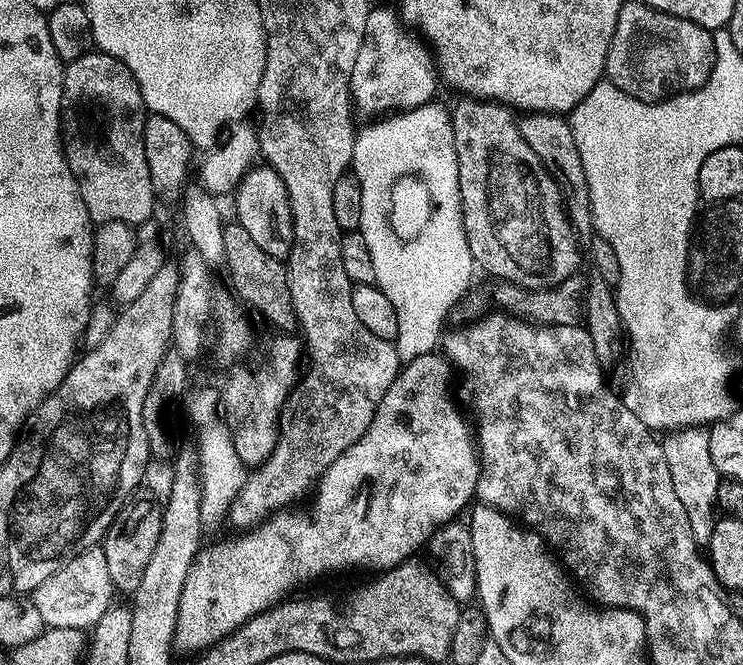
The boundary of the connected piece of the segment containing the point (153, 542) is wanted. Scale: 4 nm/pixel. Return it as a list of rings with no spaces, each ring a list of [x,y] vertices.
[[[133,494],[125,500],[102,541],[110,582],[117,593],[131,594],[138,590],[142,574],[146,574],[150,554],[154,554],[154,546],[158,546],[158,534],[162,534],[164,509],[161,501],[154,499],[151,494],[140,495]]]

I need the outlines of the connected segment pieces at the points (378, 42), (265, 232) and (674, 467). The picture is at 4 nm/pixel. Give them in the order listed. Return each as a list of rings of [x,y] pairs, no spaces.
[[[369,7],[366,14],[366,34],[362,38],[362,46],[358,46],[354,74],[350,76],[352,103],[357,109],[365,108],[368,112],[376,112],[372,114],[395,114],[401,110],[433,103],[435,96],[432,95],[436,92],[436,84],[438,85],[438,72],[433,67],[434,56],[429,45],[417,36],[408,32],[407,26],[400,21],[400,16],[394,9]]]
[[[260,162],[248,169],[238,182],[234,198],[236,198],[235,223],[242,226],[250,234],[250,239],[258,246],[258,250],[266,250],[274,258],[283,261],[292,249],[294,238],[294,222],[290,214],[290,198],[286,194],[286,186],[282,178],[267,163]]]
[[[701,427],[677,431],[670,440],[663,441],[666,454],[666,466],[670,466],[670,479],[674,481],[674,491],[678,493],[678,502],[686,509],[686,518],[690,518],[690,530],[697,545],[707,546],[714,534],[718,519],[718,486],[722,479],[710,458],[710,438]]]

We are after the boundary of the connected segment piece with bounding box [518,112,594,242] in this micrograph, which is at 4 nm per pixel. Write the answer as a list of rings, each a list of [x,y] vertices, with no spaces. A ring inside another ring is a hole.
[[[529,112],[519,117],[518,123],[526,146],[530,146],[534,154],[538,154],[542,166],[558,186],[572,235],[580,242],[591,241],[594,229],[590,190],[586,182],[586,170],[582,170],[582,154],[578,154],[578,142],[574,142],[571,123],[555,112]]]

